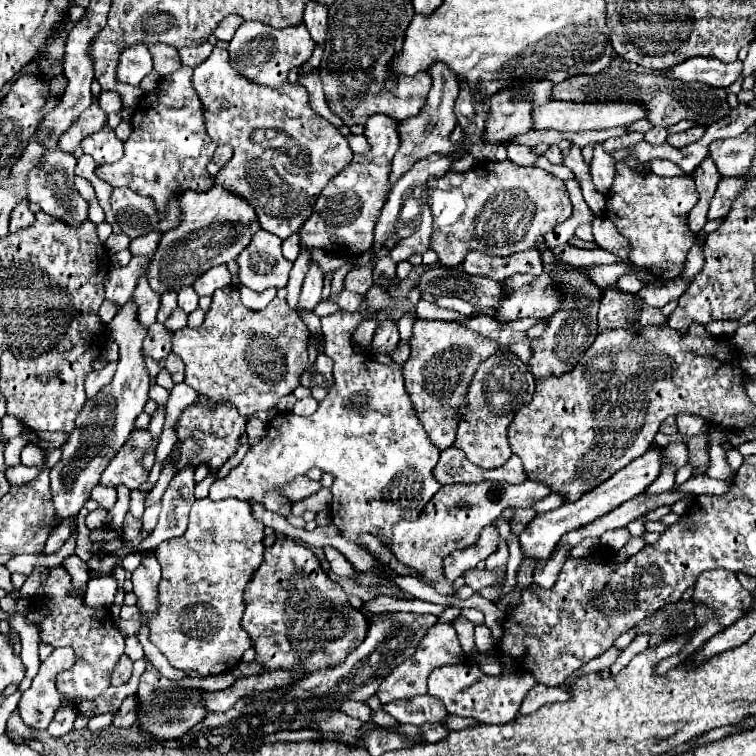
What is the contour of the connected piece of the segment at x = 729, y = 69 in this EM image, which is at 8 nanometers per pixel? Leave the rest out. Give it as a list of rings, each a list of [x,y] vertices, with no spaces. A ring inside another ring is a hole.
[[[692,57],[676,65],[670,73],[670,77],[676,77],[680,81],[700,81],[722,89],[738,81],[740,75],[742,75],[742,61],[722,63],[716,61],[714,57]]]

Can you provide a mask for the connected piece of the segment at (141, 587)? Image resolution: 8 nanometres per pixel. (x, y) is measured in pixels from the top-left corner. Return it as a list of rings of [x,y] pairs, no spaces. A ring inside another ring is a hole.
[[[144,551],[138,569],[132,573],[134,593],[138,595],[138,607],[146,615],[156,611],[156,591],[160,583],[160,563],[156,561],[154,551]]]

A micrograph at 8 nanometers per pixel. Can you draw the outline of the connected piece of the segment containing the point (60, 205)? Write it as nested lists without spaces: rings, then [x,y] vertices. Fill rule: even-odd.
[[[46,149],[44,161],[40,161],[40,165],[28,173],[28,199],[40,205],[44,213],[50,213],[68,225],[80,225],[88,219],[88,203],[74,187],[74,167],[76,157],[72,153],[64,153],[62,149]]]

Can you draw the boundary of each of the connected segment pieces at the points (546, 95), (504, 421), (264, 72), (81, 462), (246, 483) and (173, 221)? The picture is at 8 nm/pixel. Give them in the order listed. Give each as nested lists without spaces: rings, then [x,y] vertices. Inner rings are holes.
[[[520,79],[516,81],[514,87],[504,89],[492,97],[484,97],[482,93],[476,95],[478,101],[482,101],[488,107],[488,119],[486,119],[486,129],[484,129],[484,141],[498,145],[506,141],[508,137],[514,137],[518,133],[528,133],[532,129],[532,107],[544,105],[552,101],[552,83],[550,81],[526,81]]]
[[[502,349],[494,353],[492,357],[484,359],[466,393],[466,405],[460,409],[460,421],[458,421],[458,433],[454,447],[462,449],[474,465],[482,469],[496,469],[502,467],[512,451],[508,445],[508,425],[514,417],[514,413],[526,405],[532,399],[536,379],[528,371],[526,363],[520,361],[518,355],[514,355],[510,349]]]
[[[244,21],[228,45],[228,55],[230,55],[230,65],[242,77],[246,77],[248,81],[256,81],[260,85],[278,89],[288,81],[288,71],[292,67],[298,67],[310,59],[314,47],[316,43],[312,41],[304,23],[296,27],[286,27],[286,29],[272,29],[264,23]]]
[[[128,301],[112,319],[108,325],[110,337],[120,345],[120,359],[118,369],[112,379],[94,399],[86,401],[82,407],[76,429],[70,433],[70,439],[62,445],[62,459],[50,469],[52,479],[52,503],[56,509],[56,521],[64,521],[72,515],[76,515],[84,503],[90,499],[90,491],[98,485],[100,473],[108,467],[108,461],[122,449],[128,435],[134,429],[136,417],[144,411],[144,405],[148,401],[148,389],[150,389],[150,375],[144,363],[144,357],[140,353],[142,341],[146,337],[146,329],[140,327],[136,321],[136,305]],[[98,409],[106,409],[110,413],[110,419],[100,419]]]
[[[364,303],[356,313],[340,311],[330,317],[320,319],[324,333],[324,354],[332,357],[334,385],[332,391],[320,401],[318,411],[310,417],[296,417],[294,413],[276,413],[268,423],[266,435],[250,447],[238,467],[234,467],[224,479],[218,479],[210,487],[210,499],[220,501],[228,497],[244,499],[244,501],[260,501],[266,509],[288,517],[291,514],[291,503],[282,497],[282,487],[288,485],[294,477],[306,473],[310,467],[320,467],[324,473],[334,475],[332,485],[332,523],[338,533],[350,541],[366,549],[366,545],[358,539],[368,533],[374,537],[384,537],[382,545],[388,547],[392,539],[392,529],[400,519],[416,519],[420,517],[424,505],[432,495],[438,493],[440,483],[434,479],[432,469],[438,463],[440,451],[428,441],[428,435],[422,431],[424,427],[418,423],[412,401],[404,389],[402,367],[398,363],[382,365],[374,361],[368,353],[356,353],[352,349],[352,333],[361,324],[364,317]]]
[[[118,187],[112,191],[110,205],[116,215],[116,223],[120,225],[122,233],[130,239],[136,239],[144,233],[154,231],[168,231],[180,223],[180,195],[174,195],[168,203],[168,215],[158,219],[154,201],[150,197],[142,197],[130,189]]]

